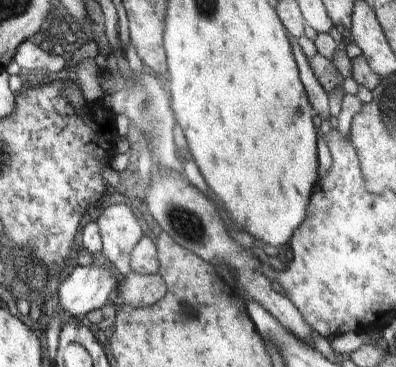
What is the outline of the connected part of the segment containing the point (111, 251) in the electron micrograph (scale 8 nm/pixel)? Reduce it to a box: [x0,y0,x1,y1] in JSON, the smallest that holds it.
[95,202,143,276]

